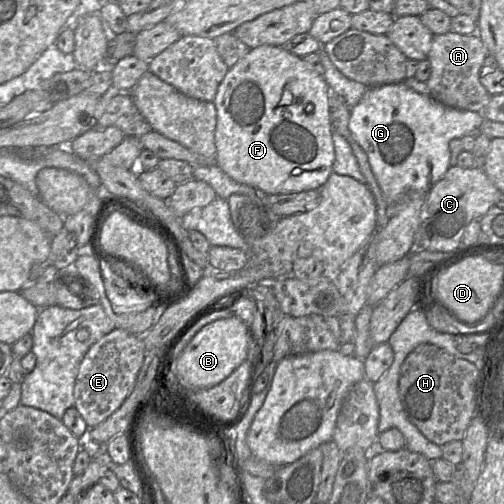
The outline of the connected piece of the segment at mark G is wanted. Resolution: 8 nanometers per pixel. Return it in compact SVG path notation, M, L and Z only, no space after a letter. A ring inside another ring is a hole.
M404 82L369 87L357 105L351 108L349 130L367 154L373 174L388 202L409 195L426 195L450 167L449 142L454 138L477 134L485 117L481 112L460 110L420 94Z

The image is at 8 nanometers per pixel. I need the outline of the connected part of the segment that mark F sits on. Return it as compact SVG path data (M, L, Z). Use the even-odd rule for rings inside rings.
M261 45L251 48L244 57L228 69L217 88L213 101L216 107L215 164L236 182L251 186L263 195L288 194L320 188L333 172L332 165L335 160L330 117L330 93L331 89L324 76L316 72L302 57L290 53L282 46Z

